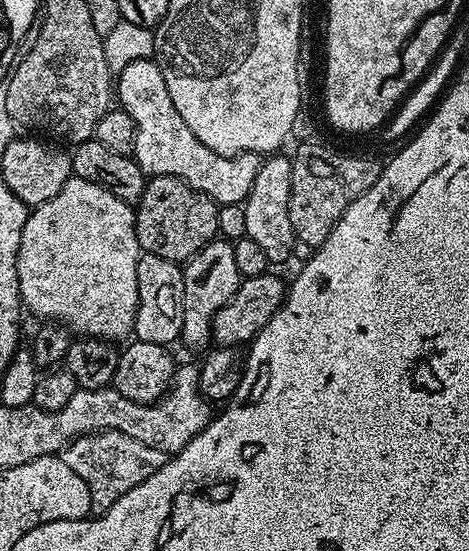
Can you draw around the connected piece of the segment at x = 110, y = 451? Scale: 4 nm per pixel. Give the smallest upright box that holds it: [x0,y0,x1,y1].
[62,429,168,513]

